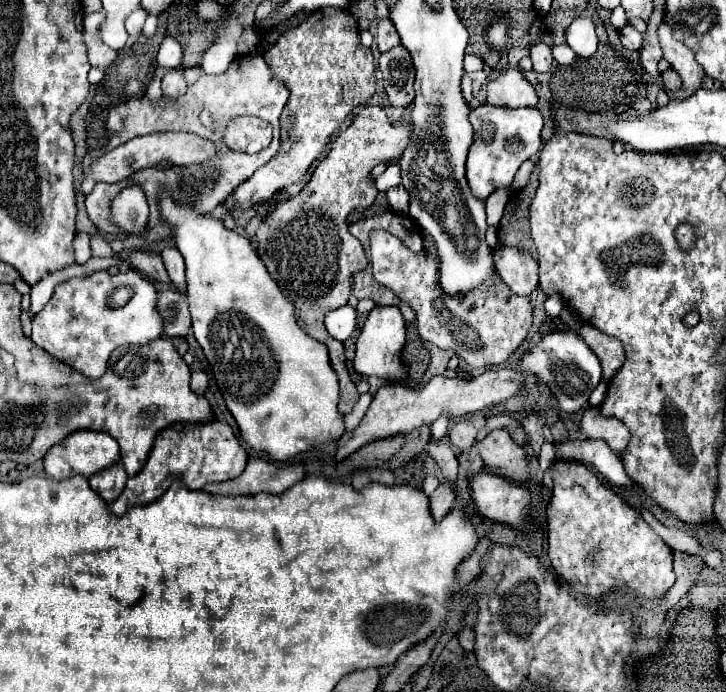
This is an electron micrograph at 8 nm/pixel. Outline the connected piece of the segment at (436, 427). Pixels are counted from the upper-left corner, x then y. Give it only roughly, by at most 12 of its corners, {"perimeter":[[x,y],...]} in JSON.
{"perimeter":[[440,417],[432,423],[432,439],[446,435],[450,417]]}

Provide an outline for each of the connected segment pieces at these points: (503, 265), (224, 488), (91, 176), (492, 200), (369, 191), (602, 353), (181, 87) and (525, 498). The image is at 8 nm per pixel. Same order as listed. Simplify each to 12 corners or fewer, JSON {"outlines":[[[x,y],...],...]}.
{"outlines":[[[492,249],[496,273],[516,295],[538,287],[538,263],[528,251]],[[250,457],[244,473],[204,491],[282,493],[304,479],[302,463]],[[152,133],[108,151],[82,173],[88,195],[168,161],[202,165],[212,141],[192,133]],[[508,191],[492,193],[486,199],[488,225],[500,225]],[[362,107],[298,195],[256,231],[258,257],[328,347],[340,413],[360,395],[324,315],[366,267],[348,215],[410,127]],[[592,325],[580,327],[582,341],[594,351],[608,383],[624,363],[616,337]],[[166,71],[162,91],[166,97],[186,93],[184,71]],[[492,473],[470,481],[486,519],[526,529],[530,491]]]}

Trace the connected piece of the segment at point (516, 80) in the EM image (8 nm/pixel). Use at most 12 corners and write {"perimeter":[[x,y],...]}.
{"perimeter":[[520,69],[488,83],[486,103],[536,107],[538,95]]}

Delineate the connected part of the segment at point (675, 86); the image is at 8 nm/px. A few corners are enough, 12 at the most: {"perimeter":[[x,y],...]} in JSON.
{"perimeter":[[674,69],[662,73],[664,89],[682,89],[682,79]]}

